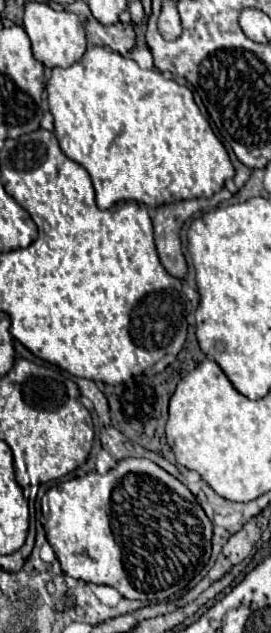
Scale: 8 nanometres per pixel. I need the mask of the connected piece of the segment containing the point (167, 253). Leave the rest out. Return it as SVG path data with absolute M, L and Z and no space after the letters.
M224 188L208 201L186 199L186 201L178 201L170 205L160 205L152 211L156 249L158 249L162 265L166 267L170 275L178 279L184 279L186 275L186 261L182 255L182 243L180 243L180 229L184 221L192 217L194 211L204 211L208 207L216 208L220 202L228 201L232 196L233 194Z

